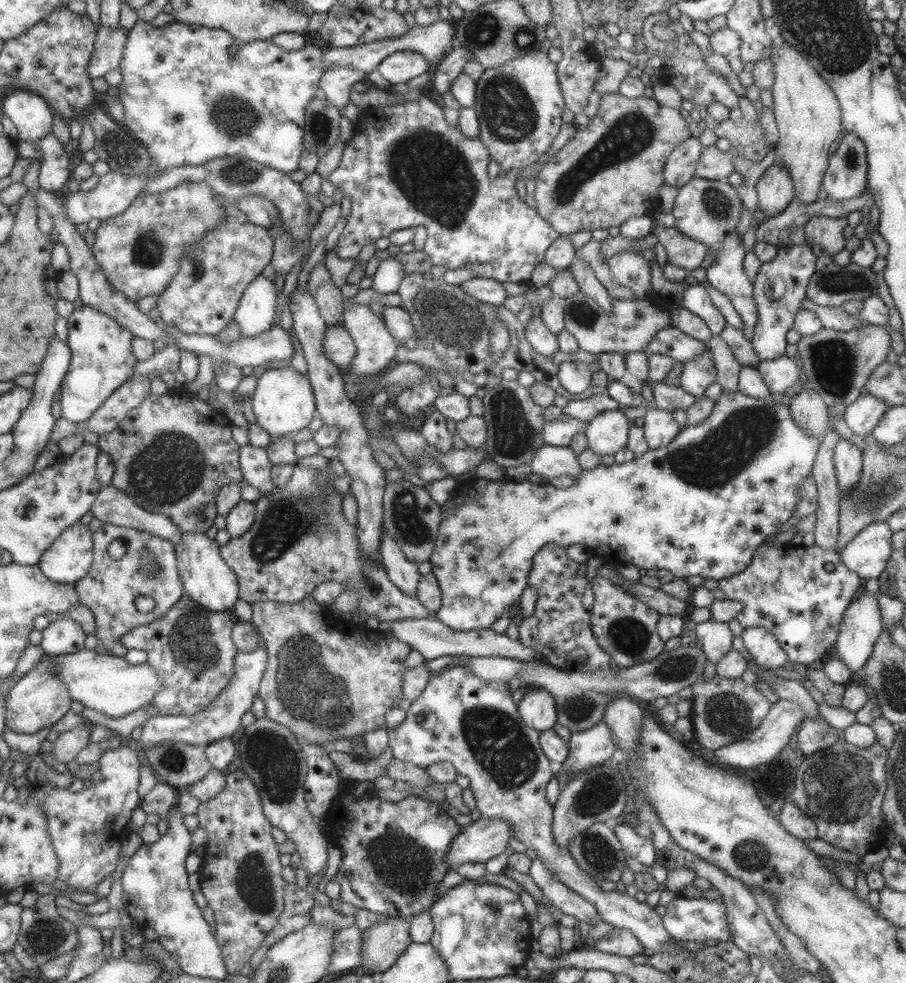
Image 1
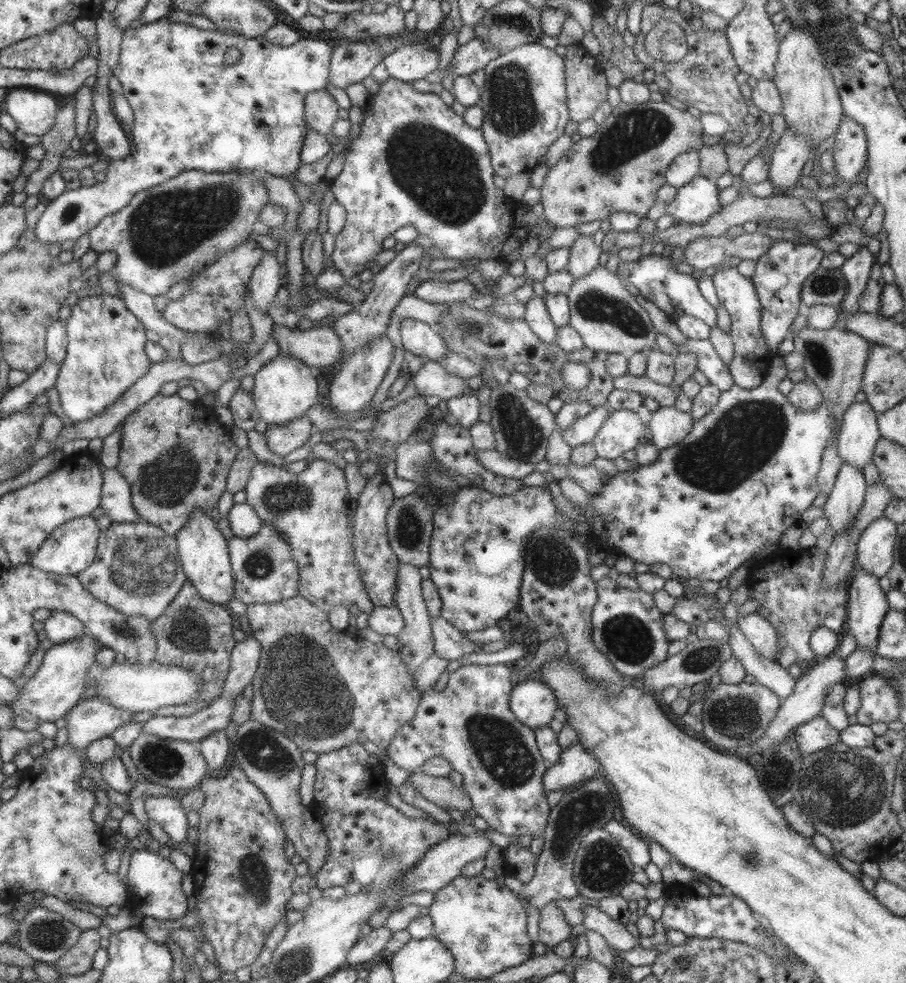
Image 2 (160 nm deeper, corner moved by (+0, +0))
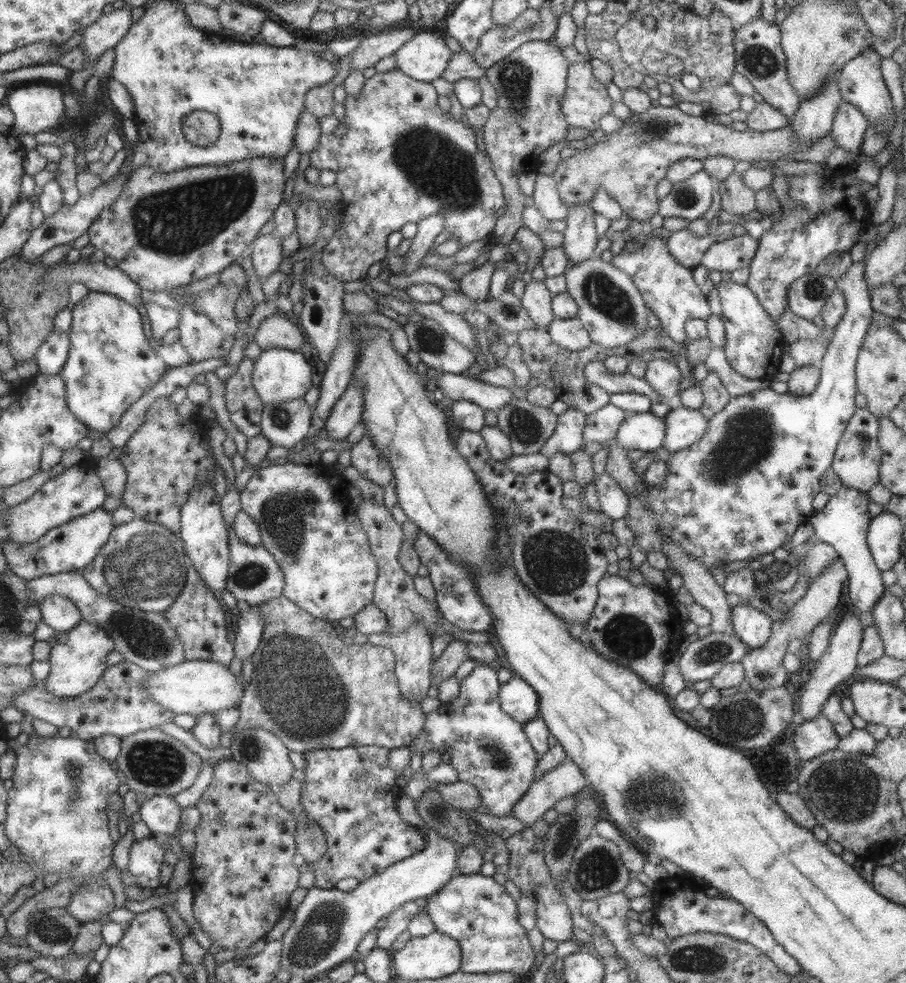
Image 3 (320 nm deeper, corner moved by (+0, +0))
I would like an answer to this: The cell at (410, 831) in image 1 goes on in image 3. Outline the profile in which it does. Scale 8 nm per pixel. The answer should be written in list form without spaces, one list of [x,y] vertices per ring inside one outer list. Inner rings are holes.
[[[347,746],[339,749],[311,750],[301,754],[305,761],[305,768],[302,770],[305,780],[300,783],[299,800],[307,818],[320,826],[327,844],[326,852],[315,862],[307,864],[307,869],[314,874],[315,887],[329,890],[335,887],[335,883],[341,878],[349,877],[361,882],[379,874],[390,864],[422,850],[425,842],[423,836],[416,826],[403,821],[396,809],[396,797],[401,788],[396,784],[395,772],[387,763],[388,754],[387,748],[375,746]]]

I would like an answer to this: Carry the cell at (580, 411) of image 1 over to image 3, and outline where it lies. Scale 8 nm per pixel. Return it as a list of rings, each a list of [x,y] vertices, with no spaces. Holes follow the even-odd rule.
[[[567,407],[563,413],[558,415],[554,431],[543,443],[538,453],[549,458],[555,452],[564,452],[570,455],[578,450],[583,443],[585,419],[586,415],[578,408]]]

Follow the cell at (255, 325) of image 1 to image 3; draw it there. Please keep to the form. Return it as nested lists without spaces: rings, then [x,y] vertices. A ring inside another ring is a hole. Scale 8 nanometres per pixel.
[[[271,233],[258,235],[250,246],[250,253],[253,272],[260,281],[277,272],[283,260],[280,239]]]

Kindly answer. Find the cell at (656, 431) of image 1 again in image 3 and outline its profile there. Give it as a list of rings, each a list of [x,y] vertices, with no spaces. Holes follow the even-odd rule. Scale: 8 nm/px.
[[[682,406],[671,409],[663,420],[665,421],[665,436],[662,447],[670,453],[695,444],[704,435],[708,423],[708,419],[698,410]]]

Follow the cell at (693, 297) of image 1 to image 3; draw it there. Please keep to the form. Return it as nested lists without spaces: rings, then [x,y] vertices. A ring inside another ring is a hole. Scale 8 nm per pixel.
[[[650,235],[646,240],[645,244],[641,244],[639,248],[635,248],[631,252],[623,250],[617,256],[612,256],[610,264],[629,276],[629,280],[641,294],[646,309],[650,310],[657,319],[658,326],[667,332],[675,342],[681,343],[686,338],[685,321],[692,318],[705,320],[711,313],[706,296],[703,296],[693,281],[692,270],[678,264],[669,255],[665,240]]]

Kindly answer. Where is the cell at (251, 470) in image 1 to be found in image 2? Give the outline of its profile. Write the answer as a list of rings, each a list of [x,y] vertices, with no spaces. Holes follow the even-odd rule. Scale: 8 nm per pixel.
[[[314,459],[298,473],[288,472],[264,461],[251,467],[244,486],[245,502],[251,506],[262,524],[270,524],[290,546],[291,558],[298,570],[296,595],[308,600],[326,614],[335,606],[355,604],[361,612],[371,612],[374,604],[369,600],[358,564],[353,560],[352,526],[347,516],[349,503],[343,469],[331,461]]]

